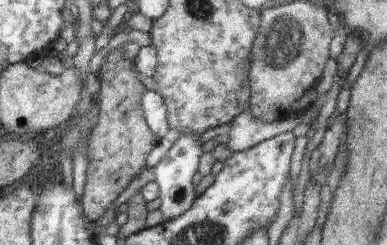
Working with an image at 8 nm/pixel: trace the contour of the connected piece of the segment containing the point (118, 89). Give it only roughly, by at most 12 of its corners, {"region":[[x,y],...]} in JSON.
{"region":[[121,47],[97,73],[84,215],[93,223],[159,142]]}

